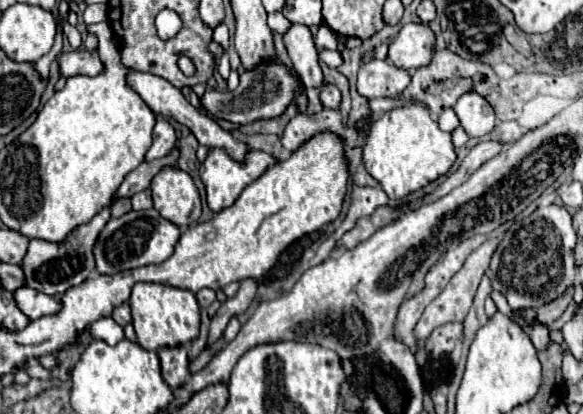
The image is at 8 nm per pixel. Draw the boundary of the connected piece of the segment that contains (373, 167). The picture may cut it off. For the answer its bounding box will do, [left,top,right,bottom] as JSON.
[362,104,456,202]

